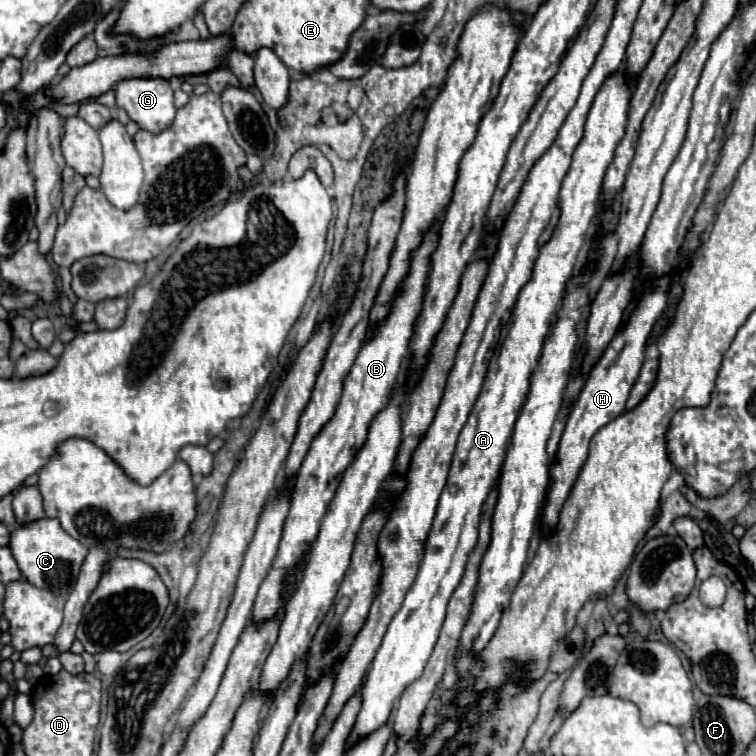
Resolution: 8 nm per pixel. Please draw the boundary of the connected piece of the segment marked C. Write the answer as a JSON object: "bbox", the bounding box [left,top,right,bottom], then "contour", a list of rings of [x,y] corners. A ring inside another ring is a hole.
{"bbox":[9,519,87,595],"contour":[[[39,519],[27,525],[19,525],[11,533],[9,549],[23,573],[23,577],[39,589],[49,589],[55,595],[67,595],[79,575],[83,559],[87,557],[87,547],[83,547],[77,539],[65,533],[57,519]]]}

